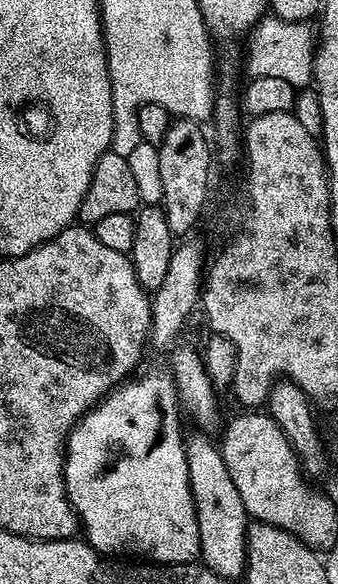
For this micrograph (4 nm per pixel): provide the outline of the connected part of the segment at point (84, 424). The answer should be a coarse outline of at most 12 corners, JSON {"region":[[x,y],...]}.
{"region":[[169,374],[68,432],[64,488],[104,557],[199,556]]}

